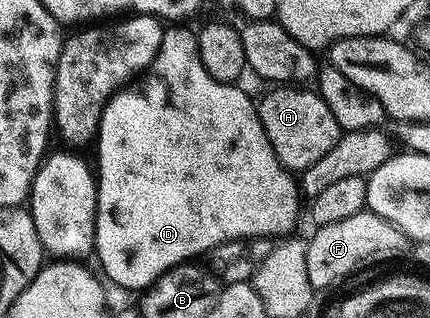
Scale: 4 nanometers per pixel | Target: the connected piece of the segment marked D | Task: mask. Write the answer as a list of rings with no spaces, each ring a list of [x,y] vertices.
[[[170,26],[165,29],[162,37],[162,45],[160,50],[156,54],[156,58],[146,69],[144,75],[141,77],[142,85],[139,88],[130,88],[131,86],[123,87],[121,90],[114,92],[114,94],[107,100],[106,105],[102,107],[102,117],[98,123],[98,134],[96,137],[96,145],[98,144],[98,168],[96,164],[96,183],[98,185],[98,214],[94,218],[94,246],[96,249],[96,257],[102,263],[102,268],[106,271],[105,279],[109,282],[119,284],[122,287],[131,288],[133,290],[145,290],[154,283],[155,280],[159,280],[166,272],[171,268],[176,268],[185,265],[187,262],[193,261],[198,258],[201,252],[206,252],[209,248],[214,248],[217,244],[222,244],[225,240],[246,240],[251,238],[272,238],[276,232],[286,232],[284,234],[293,233],[295,230],[294,223],[298,220],[298,188],[296,180],[293,175],[287,169],[282,167],[280,161],[276,158],[276,154],[272,150],[272,146],[268,142],[268,138],[264,134],[264,126],[258,121],[258,113],[256,111],[255,101],[250,101],[250,96],[244,89],[238,88],[237,83],[225,84],[219,80],[214,80],[208,74],[208,70],[204,70],[204,66],[198,61],[198,44],[196,36],[193,31],[189,32],[186,26]]]

